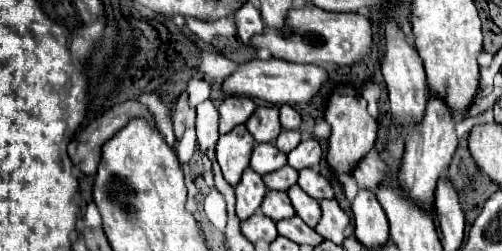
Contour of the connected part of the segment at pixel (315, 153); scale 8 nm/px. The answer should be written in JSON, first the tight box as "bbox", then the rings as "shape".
{"bbox":[288,138,322,170],"shape":[[[310,138],[310,140],[302,140],[290,154],[288,154],[288,164],[296,170],[302,168],[312,168],[322,160],[322,148],[320,144]]]}

